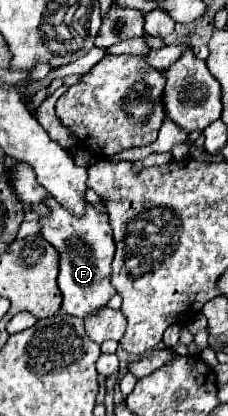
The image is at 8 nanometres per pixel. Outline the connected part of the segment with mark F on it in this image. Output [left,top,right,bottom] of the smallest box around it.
[40,197,116,319]

